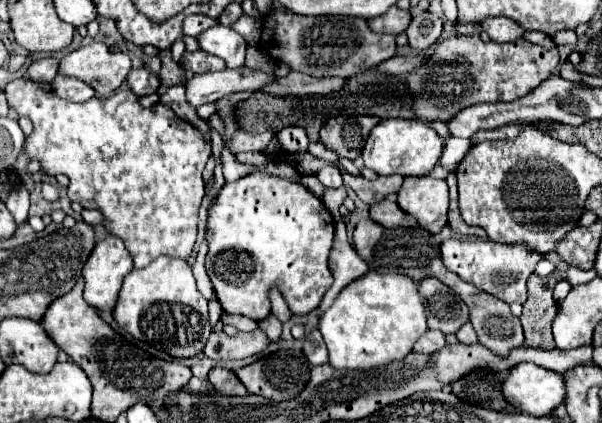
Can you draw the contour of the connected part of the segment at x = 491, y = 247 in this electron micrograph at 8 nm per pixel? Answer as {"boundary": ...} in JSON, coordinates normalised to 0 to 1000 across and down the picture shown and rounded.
{"boundary":[[[746,563],[733,572],[733,610],[739,629],[766,652],[772,667],[789,671],[802,690],[836,709],[836,714],[862,714],[869,719],[875,709],[875,657],[889,643],[889,629],[895,615],[902,615],[899,596],[879,591],[865,577],[832,577],[819,567],[766,567],[766,563]]]}

